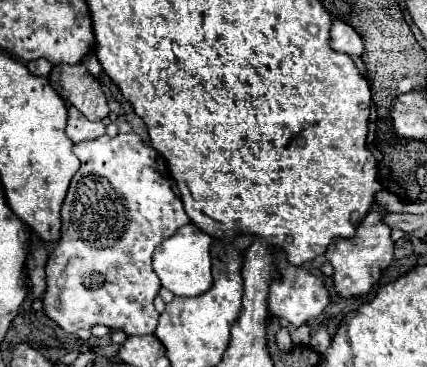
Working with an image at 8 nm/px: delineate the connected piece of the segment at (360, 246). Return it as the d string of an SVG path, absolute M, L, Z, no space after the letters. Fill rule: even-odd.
M380 206L370 210L368 216L358 226L354 240L332 240L330 242L326 250L326 258L334 266L334 286L340 296L352 298L352 296L368 294L374 288L374 284L380 282L382 272L394 262L394 242L390 238L392 228L384 222L386 214L388 210Z

